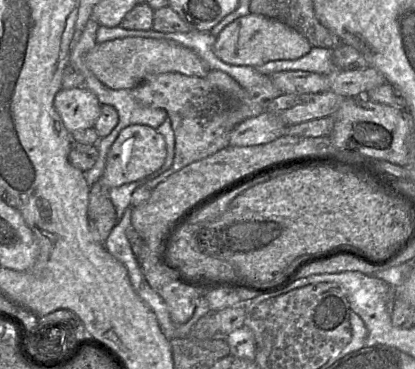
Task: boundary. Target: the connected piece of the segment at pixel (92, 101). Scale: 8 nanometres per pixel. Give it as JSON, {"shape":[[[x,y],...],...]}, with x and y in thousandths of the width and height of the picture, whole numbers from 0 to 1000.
{"shape":[[[210,236],[147,238],[133,260],[130,287],[171,363],[227,344],[246,290],[231,257]]]}

